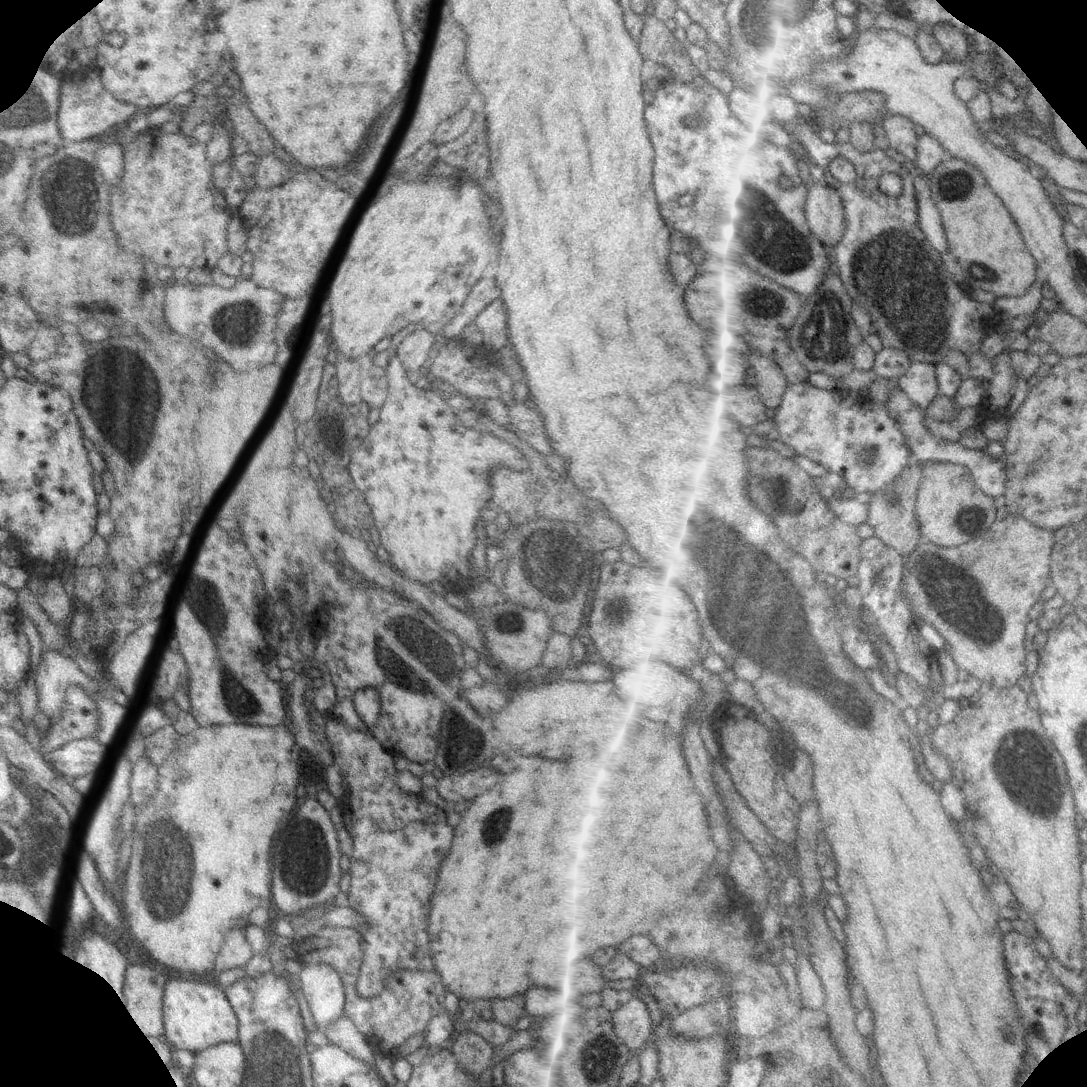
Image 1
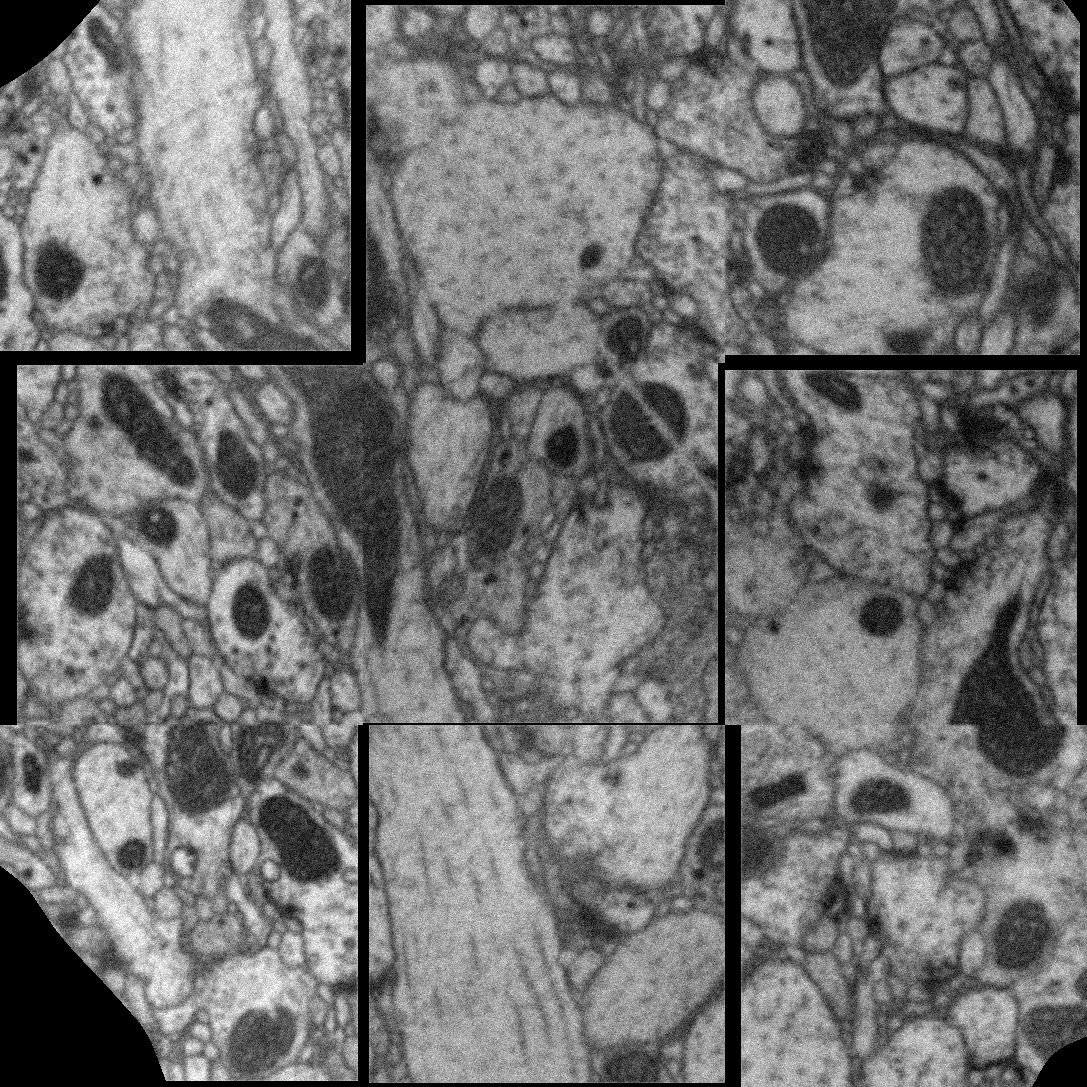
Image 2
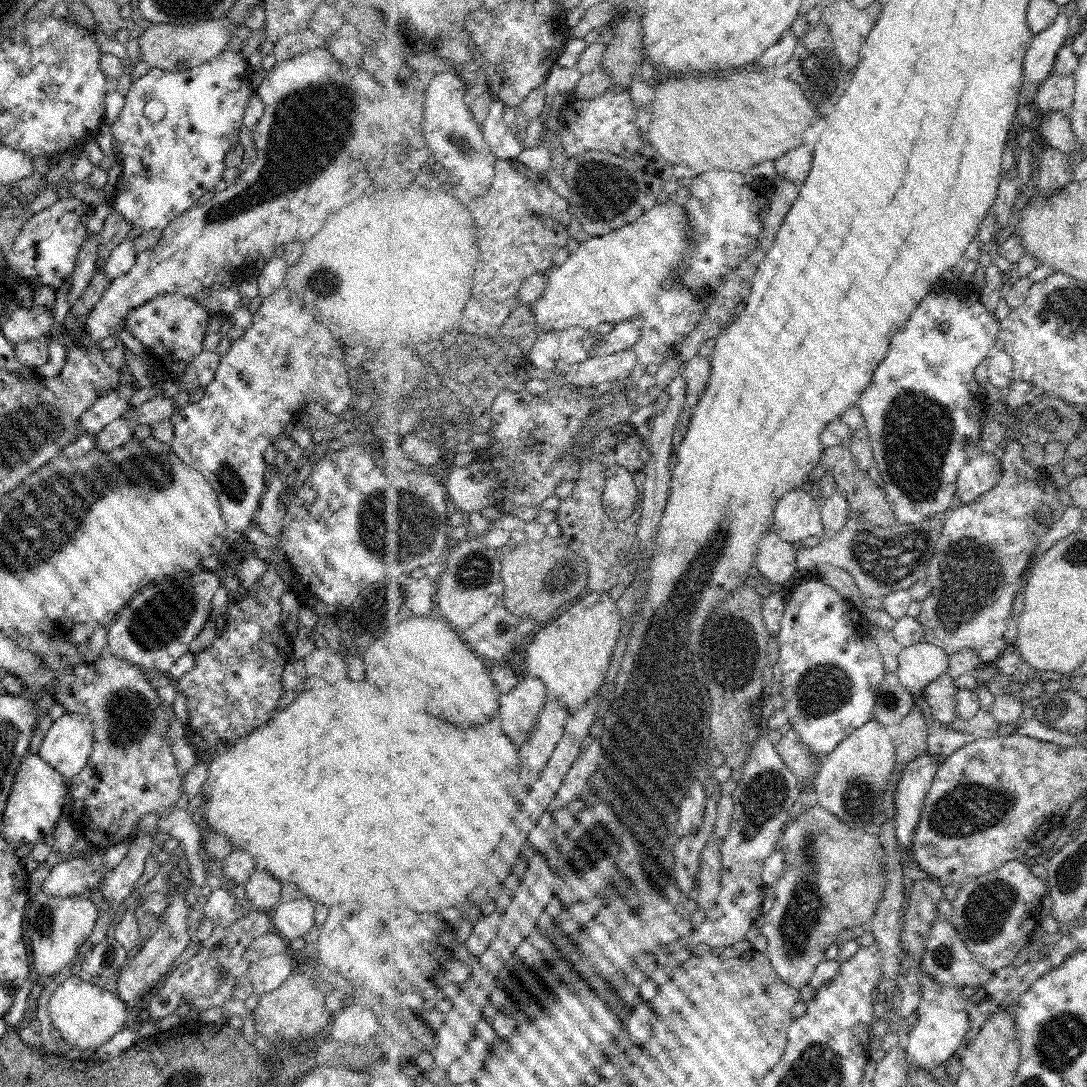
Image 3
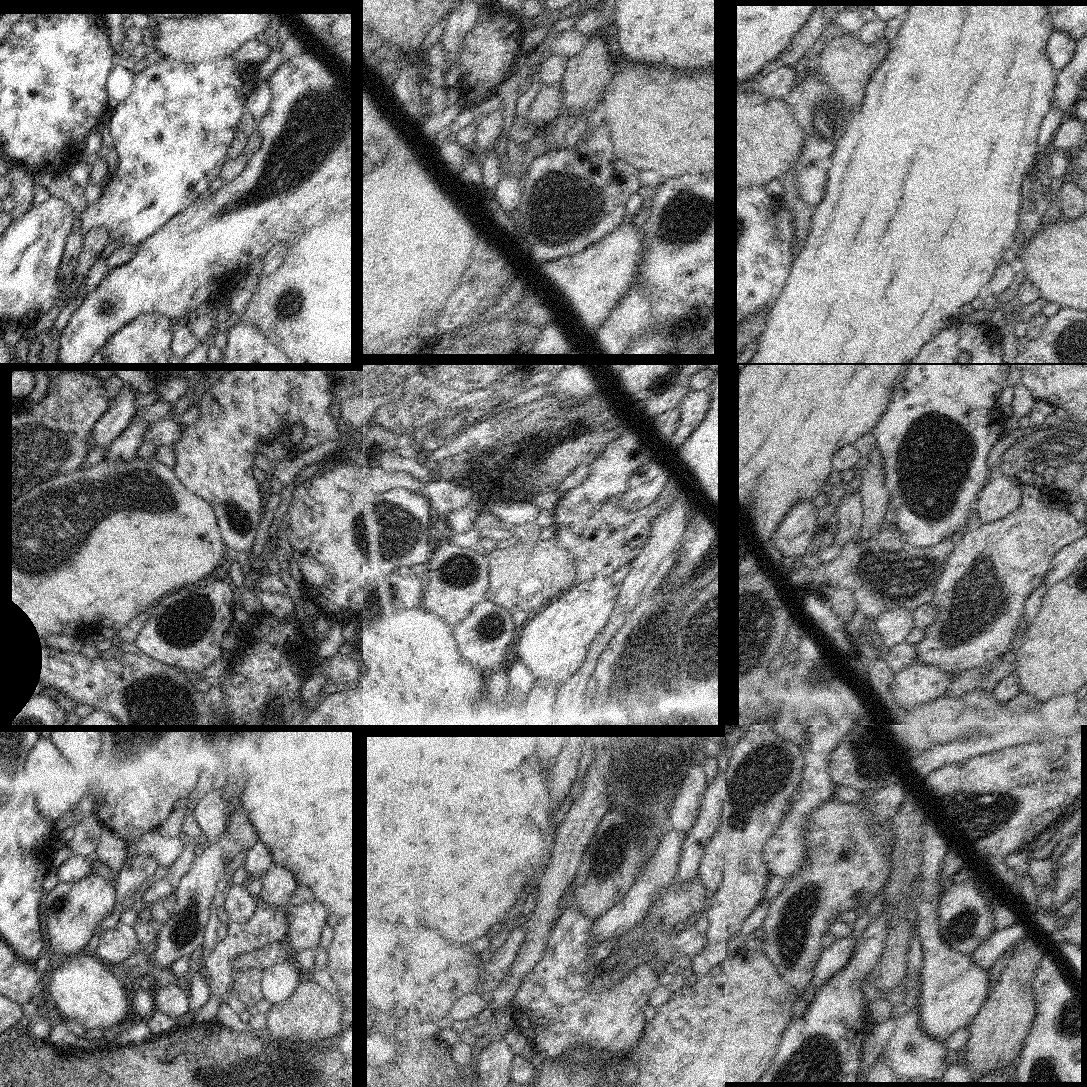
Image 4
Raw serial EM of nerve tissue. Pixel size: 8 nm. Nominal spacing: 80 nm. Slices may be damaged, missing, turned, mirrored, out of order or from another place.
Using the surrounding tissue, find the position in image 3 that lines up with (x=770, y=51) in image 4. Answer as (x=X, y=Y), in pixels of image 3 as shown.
(x=768, y=30)

